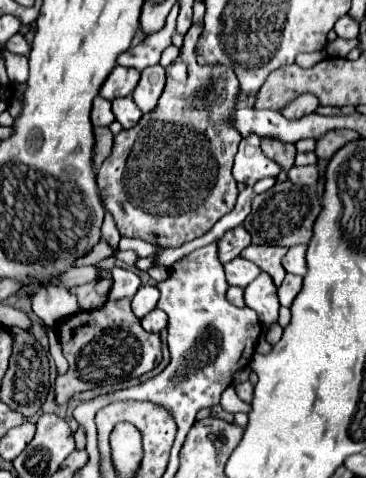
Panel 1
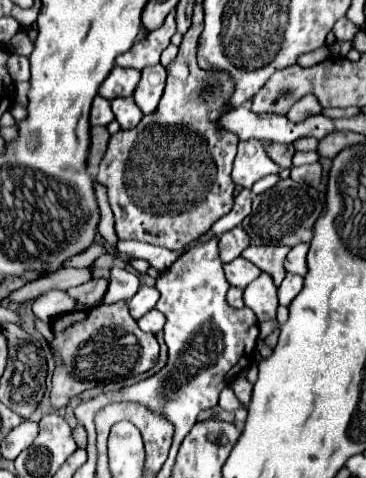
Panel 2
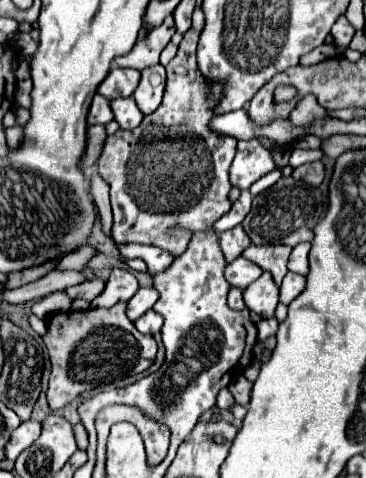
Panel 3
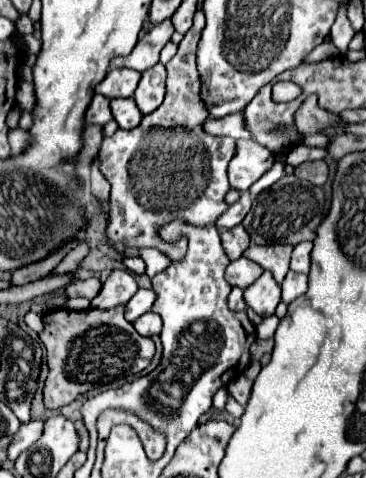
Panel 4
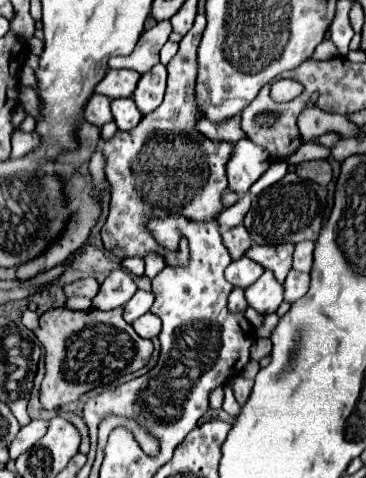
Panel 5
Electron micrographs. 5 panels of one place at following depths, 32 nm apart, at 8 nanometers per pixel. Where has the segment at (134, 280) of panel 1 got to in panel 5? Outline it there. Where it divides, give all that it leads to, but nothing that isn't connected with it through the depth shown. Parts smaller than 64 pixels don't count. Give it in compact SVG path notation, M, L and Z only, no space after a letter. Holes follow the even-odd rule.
M114 270L104 280L100 292L92 300L92 306L100 310L112 310L116 306L124 306L136 294L136 290L138 288L126 270Z

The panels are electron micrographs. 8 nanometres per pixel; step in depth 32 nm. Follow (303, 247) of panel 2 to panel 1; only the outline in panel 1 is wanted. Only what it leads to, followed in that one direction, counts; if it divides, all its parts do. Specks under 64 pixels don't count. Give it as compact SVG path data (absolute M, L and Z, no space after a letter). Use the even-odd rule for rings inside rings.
M300 244L300 246L292 246L288 250L288 254L284 256L284 268L286 268L286 272L298 274L298 276L306 274L306 248L308 246Z

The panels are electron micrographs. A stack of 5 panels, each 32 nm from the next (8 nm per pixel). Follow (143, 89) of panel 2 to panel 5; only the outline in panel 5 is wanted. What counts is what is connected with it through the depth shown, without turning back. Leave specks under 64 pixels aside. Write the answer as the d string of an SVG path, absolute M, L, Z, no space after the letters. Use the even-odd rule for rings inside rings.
M156 64L152 70L140 76L132 100L136 102L142 114L148 114L160 106L164 90L166 90L166 68L162 64Z

